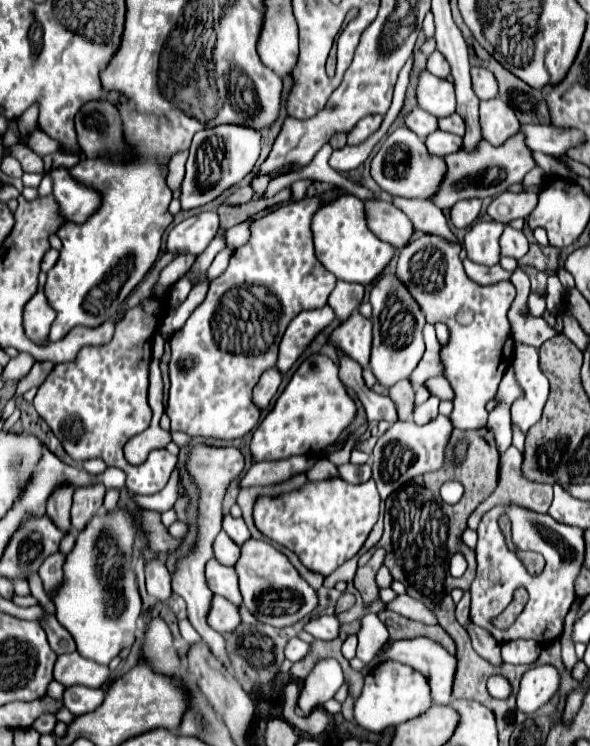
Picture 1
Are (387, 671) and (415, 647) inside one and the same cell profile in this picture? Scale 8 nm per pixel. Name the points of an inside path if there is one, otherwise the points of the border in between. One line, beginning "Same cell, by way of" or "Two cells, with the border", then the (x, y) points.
Two cells, with the border (370, 668), (390, 659), (418, 669), (418, 672), (422, 672), (422, 674), (428, 677), (431, 693), (433, 693), (434, 705)

